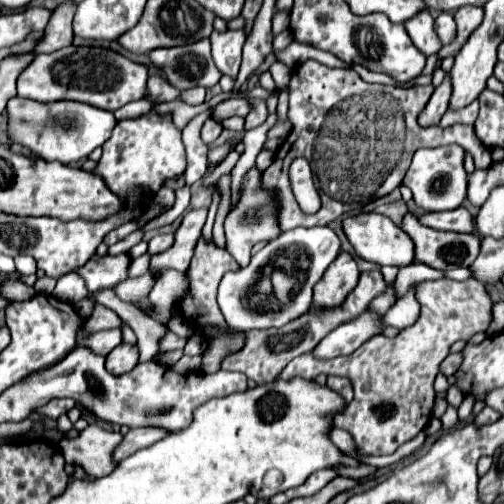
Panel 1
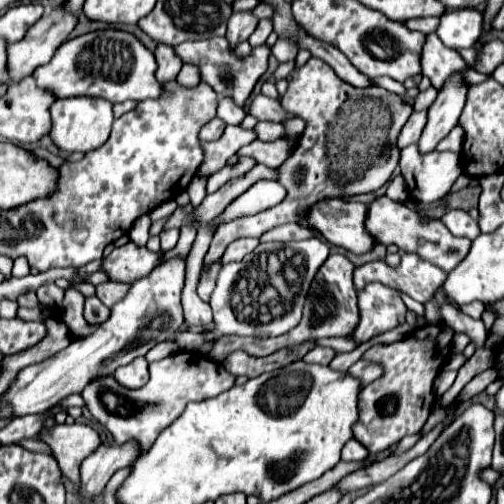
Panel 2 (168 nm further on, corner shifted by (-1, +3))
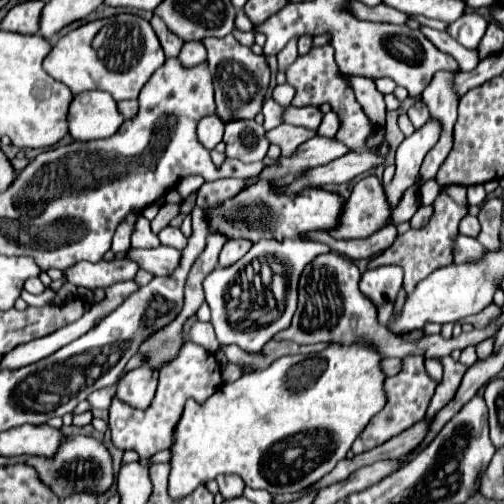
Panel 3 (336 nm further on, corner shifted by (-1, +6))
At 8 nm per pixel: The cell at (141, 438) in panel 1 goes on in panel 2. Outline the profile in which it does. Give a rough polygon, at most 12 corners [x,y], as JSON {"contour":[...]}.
{"contour":[[139,441],[101,445],[81,465],[81,497],[101,495],[117,469],[141,453]]}

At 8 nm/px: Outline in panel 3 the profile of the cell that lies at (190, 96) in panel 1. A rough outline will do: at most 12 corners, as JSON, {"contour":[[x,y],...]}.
{"contour":[[185,42],[179,58],[185,66],[207,58],[203,42]]}

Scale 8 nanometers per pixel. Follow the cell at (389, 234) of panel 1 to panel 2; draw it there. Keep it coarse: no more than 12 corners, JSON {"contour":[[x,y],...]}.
{"contour":[[325,199],[305,225],[355,255],[377,241],[367,235],[367,205]]}

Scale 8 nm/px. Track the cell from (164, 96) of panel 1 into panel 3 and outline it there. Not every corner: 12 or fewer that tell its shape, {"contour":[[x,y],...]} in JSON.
{"contour":[[151,18],[167,58],[179,56],[183,40],[159,20]]}

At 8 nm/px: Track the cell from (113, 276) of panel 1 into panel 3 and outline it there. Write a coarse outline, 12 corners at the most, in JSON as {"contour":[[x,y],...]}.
{"contour":[[167,246],[129,250],[131,260],[155,276],[169,276],[181,252]]}

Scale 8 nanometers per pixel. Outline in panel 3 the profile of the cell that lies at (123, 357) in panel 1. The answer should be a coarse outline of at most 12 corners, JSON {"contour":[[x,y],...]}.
{"contour":[[139,366],[117,384],[117,398],[147,408],[157,390],[157,372]]}

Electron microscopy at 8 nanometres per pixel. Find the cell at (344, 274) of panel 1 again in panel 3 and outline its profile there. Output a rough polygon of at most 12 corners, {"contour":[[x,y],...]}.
{"contour":[[329,252],[299,278],[295,344],[373,340],[381,354],[443,358],[497,326],[407,342],[377,322],[353,260]]}

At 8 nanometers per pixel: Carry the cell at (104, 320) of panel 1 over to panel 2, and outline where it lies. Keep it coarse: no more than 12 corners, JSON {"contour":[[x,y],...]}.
{"contour":[[113,281],[97,285],[97,297],[111,309],[129,285]]}

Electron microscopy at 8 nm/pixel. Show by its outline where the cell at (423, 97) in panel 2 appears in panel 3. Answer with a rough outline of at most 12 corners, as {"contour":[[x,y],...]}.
{"contour":[[423,100],[409,108],[415,130],[429,120],[429,110]]}

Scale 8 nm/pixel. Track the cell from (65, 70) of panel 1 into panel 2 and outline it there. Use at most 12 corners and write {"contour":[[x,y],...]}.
{"contour":[[125,31],[67,39],[33,71],[59,97],[159,99],[155,57]]}

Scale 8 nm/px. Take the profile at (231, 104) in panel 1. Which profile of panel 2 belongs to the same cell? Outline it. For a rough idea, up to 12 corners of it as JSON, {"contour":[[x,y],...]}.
{"contour":[[255,95],[249,115],[259,121],[291,117],[279,99]]}

